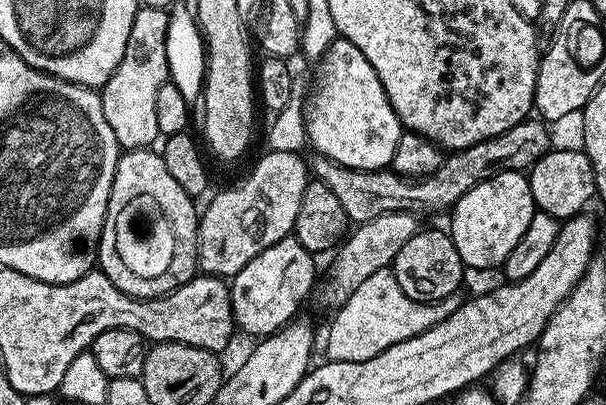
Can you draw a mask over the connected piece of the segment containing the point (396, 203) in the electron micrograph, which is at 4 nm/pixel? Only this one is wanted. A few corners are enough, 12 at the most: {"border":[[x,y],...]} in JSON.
{"border":[[530,116],[452,151],[434,174],[347,168],[319,153],[311,174],[350,223],[448,211],[475,184],[528,171],[551,149]]}

